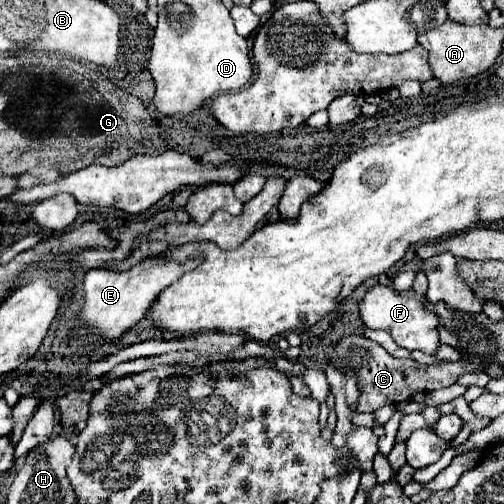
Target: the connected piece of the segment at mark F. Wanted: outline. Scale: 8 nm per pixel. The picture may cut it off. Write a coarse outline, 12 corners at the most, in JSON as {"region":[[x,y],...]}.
{"region":[[377,285],[359,305],[365,327],[433,355],[439,317],[409,293]]}

